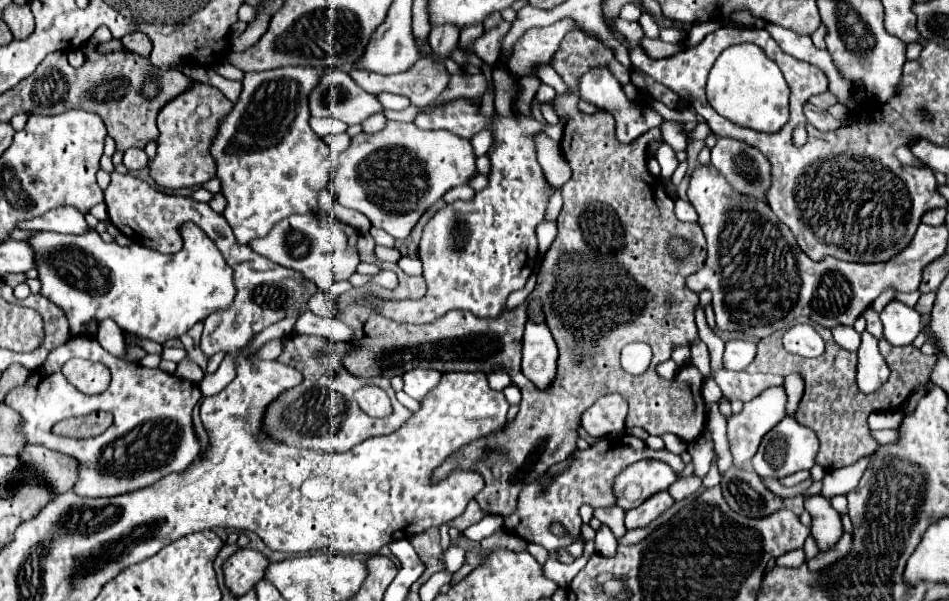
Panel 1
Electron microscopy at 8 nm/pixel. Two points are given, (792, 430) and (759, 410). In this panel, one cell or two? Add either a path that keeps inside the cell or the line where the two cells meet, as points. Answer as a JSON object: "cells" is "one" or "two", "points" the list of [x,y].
{"cells":"two","points":[[749,465],[766,433],[769,433],[770,429],[773,429],[787,416]]}

